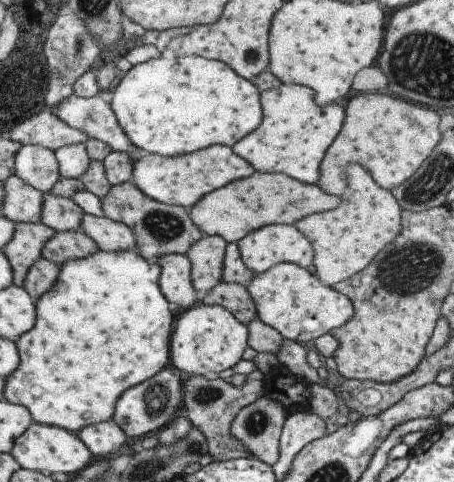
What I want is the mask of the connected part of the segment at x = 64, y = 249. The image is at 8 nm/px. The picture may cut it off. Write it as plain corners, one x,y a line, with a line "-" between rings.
79,230
53,232
41,248
41,256
57,267
68,259
86,256
98,247
90,237

